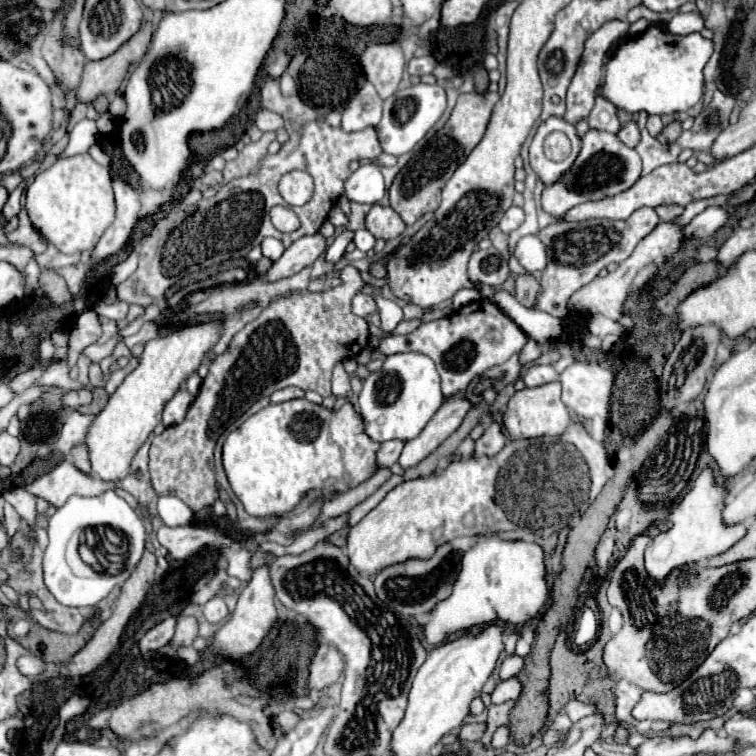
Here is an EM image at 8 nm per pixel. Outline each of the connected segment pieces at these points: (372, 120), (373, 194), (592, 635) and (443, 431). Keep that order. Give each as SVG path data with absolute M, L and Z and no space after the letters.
M365 83L357 95L355 101L349 101L345 113L343 113L343 129L345 131L361 131L365 127L375 127L381 121L381 105L375 87L371 83Z
M361 165L357 171L351 173L351 177L345 181L343 197L355 203L367 203L375 205L385 195L385 183L379 169L371 169L369 165Z
M585 607L583 609L583 619L581 623L577 623L577 637L575 637L575 645L585 645L585 643L593 643L597 639L597 619L595 613Z
M455 393L447 397L447 401L441 405L441 409L433 415L433 419L427 423L427 427L417 435L417 439L407 441L399 463L403 469L409 469L417 465L421 459L431 455L465 419L467 411L471 409L471 401L467 399L467 393Z

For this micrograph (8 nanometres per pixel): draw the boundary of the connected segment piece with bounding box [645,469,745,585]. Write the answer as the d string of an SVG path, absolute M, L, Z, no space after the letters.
M705 469L693 481L691 491L669 511L669 519L671 519L673 527L651 539L651 543L645 551L645 571L655 585L663 585L667 581L669 573L679 567L725 553L729 547L733 547L745 535L743 525L725 527L721 523L721 507L723 507L723 499L725 499L725 487L717 485L715 479L717 479L715 473L711 469Z

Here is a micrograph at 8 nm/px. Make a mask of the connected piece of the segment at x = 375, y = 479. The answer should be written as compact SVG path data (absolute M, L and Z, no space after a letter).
M383 467L383 469L379 469L371 479L367 479L365 483L361 483L361 487L349 489L349 491L345 491L345 493L341 493L341 495L335 495L331 501L325 501L323 507L321 507L321 513L319 513L319 517L317 517L317 521L313 523L311 529L321 527L327 519L345 515L345 513L351 511L355 505L359 505L361 501L365 501L371 493L375 493L389 477L391 477L391 469Z

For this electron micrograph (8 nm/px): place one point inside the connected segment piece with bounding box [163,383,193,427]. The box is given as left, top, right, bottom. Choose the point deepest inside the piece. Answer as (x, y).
(175, 410)

